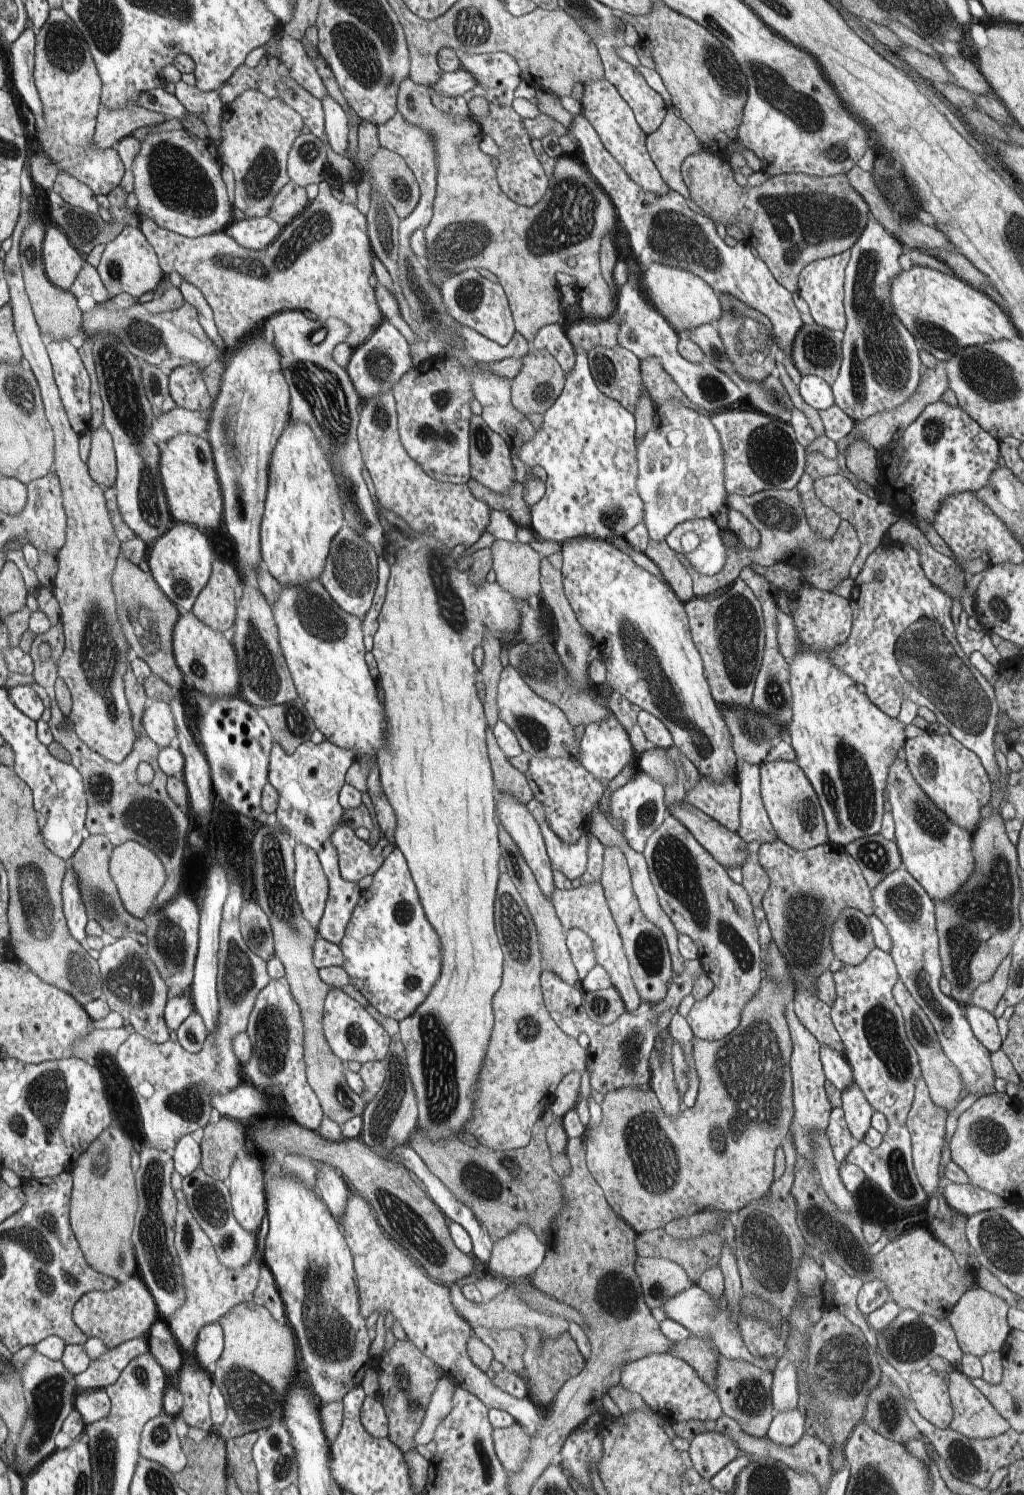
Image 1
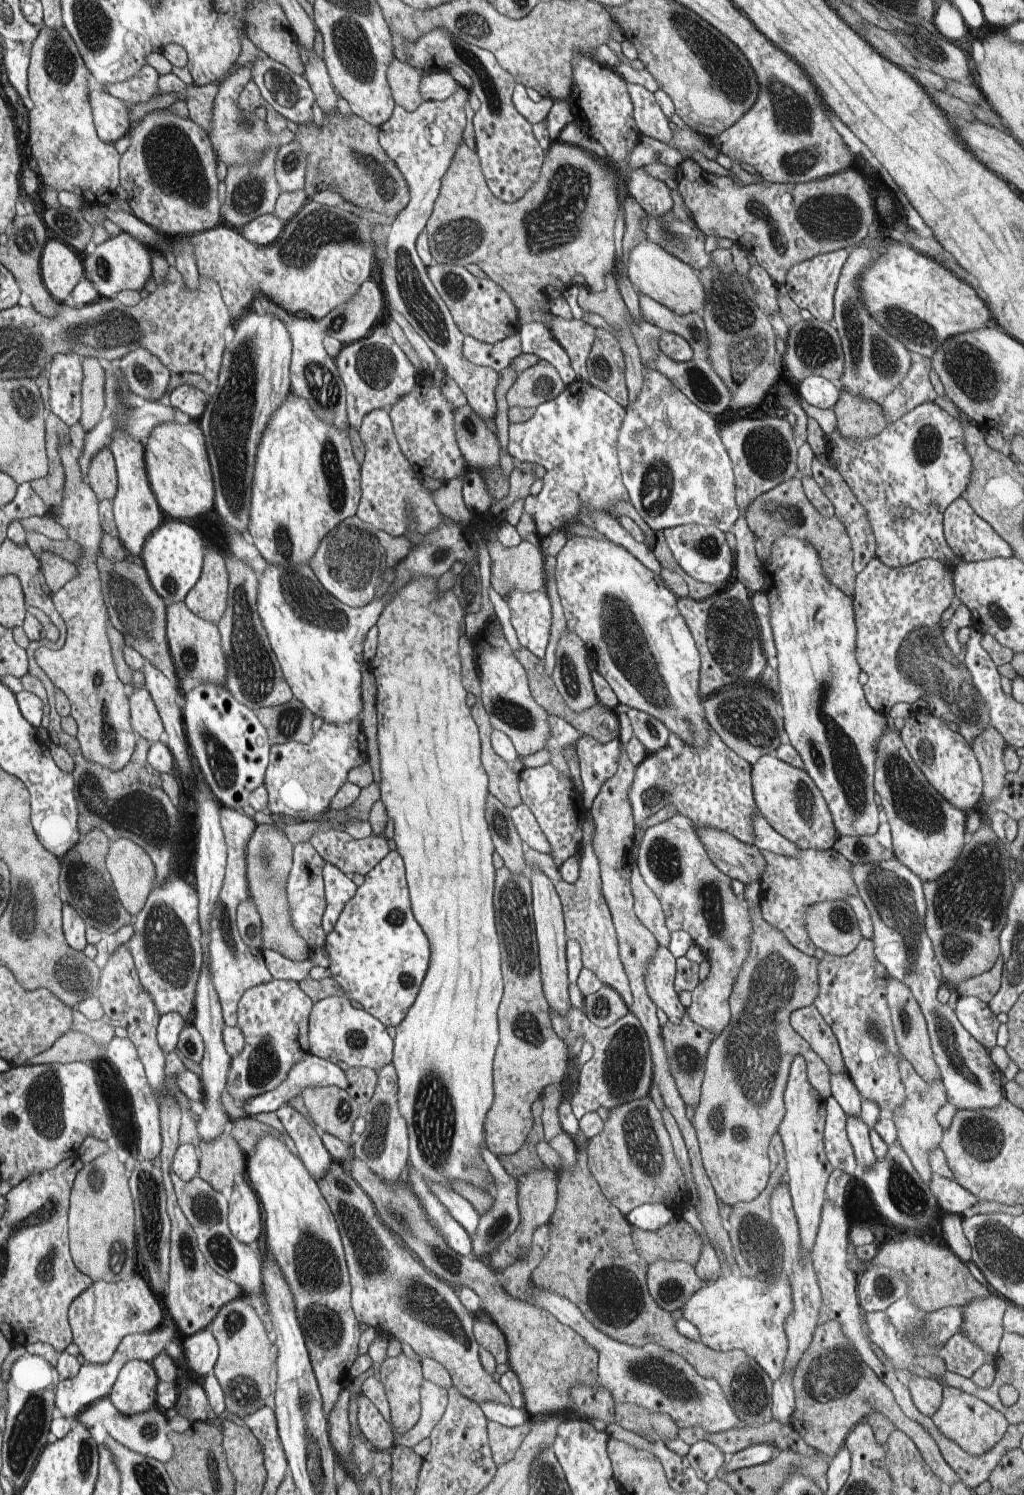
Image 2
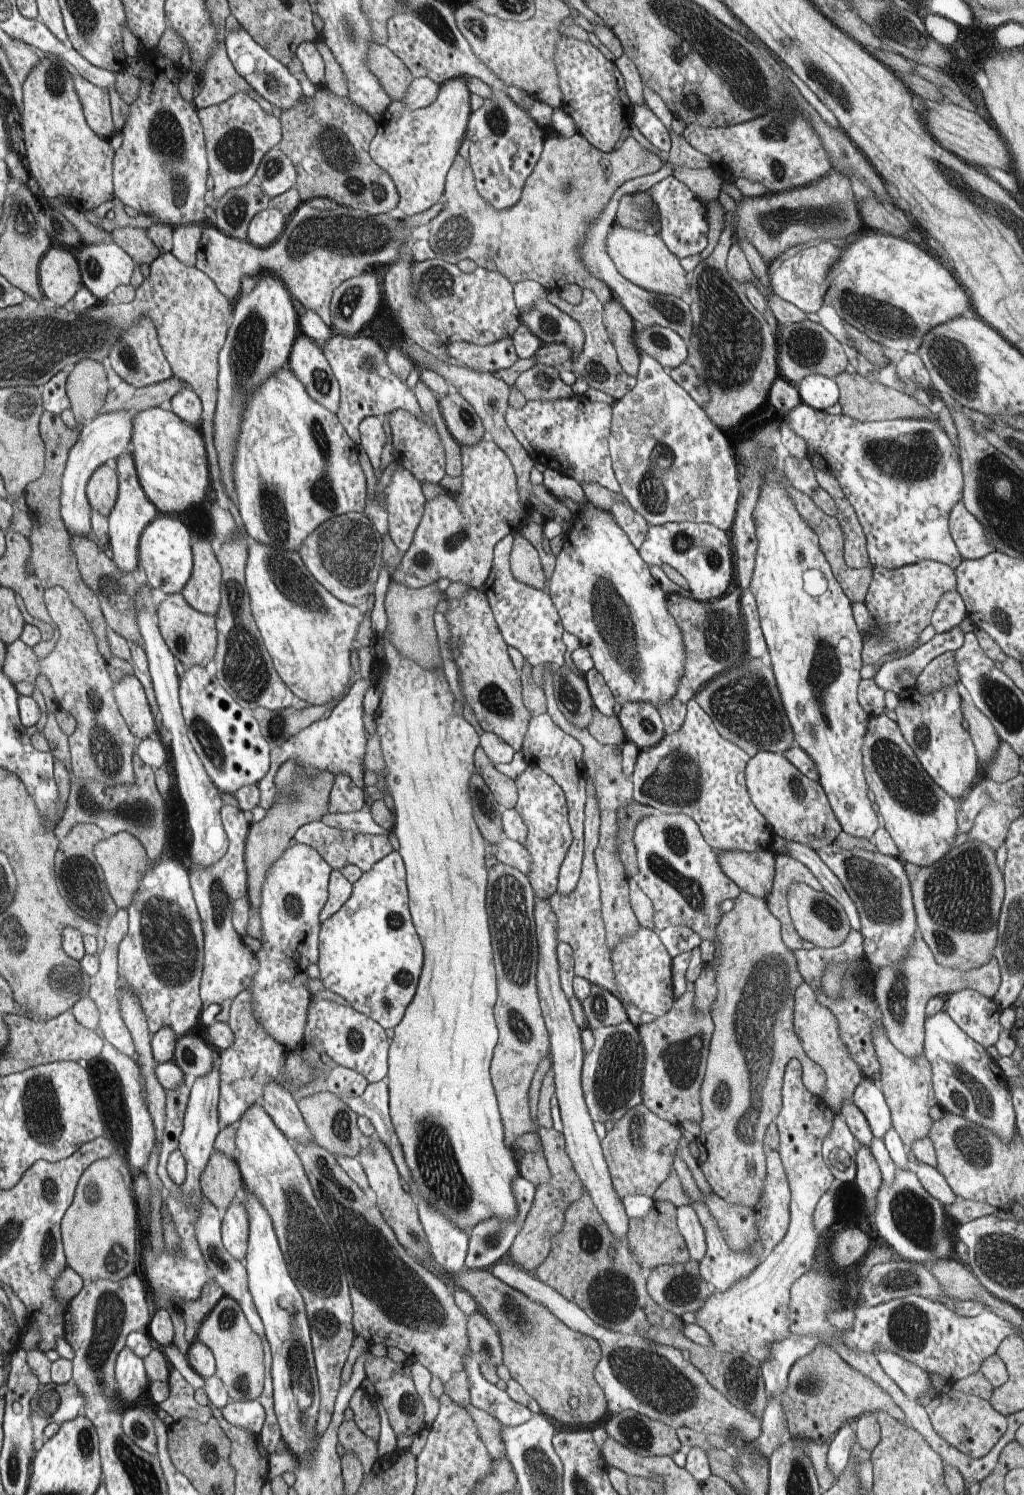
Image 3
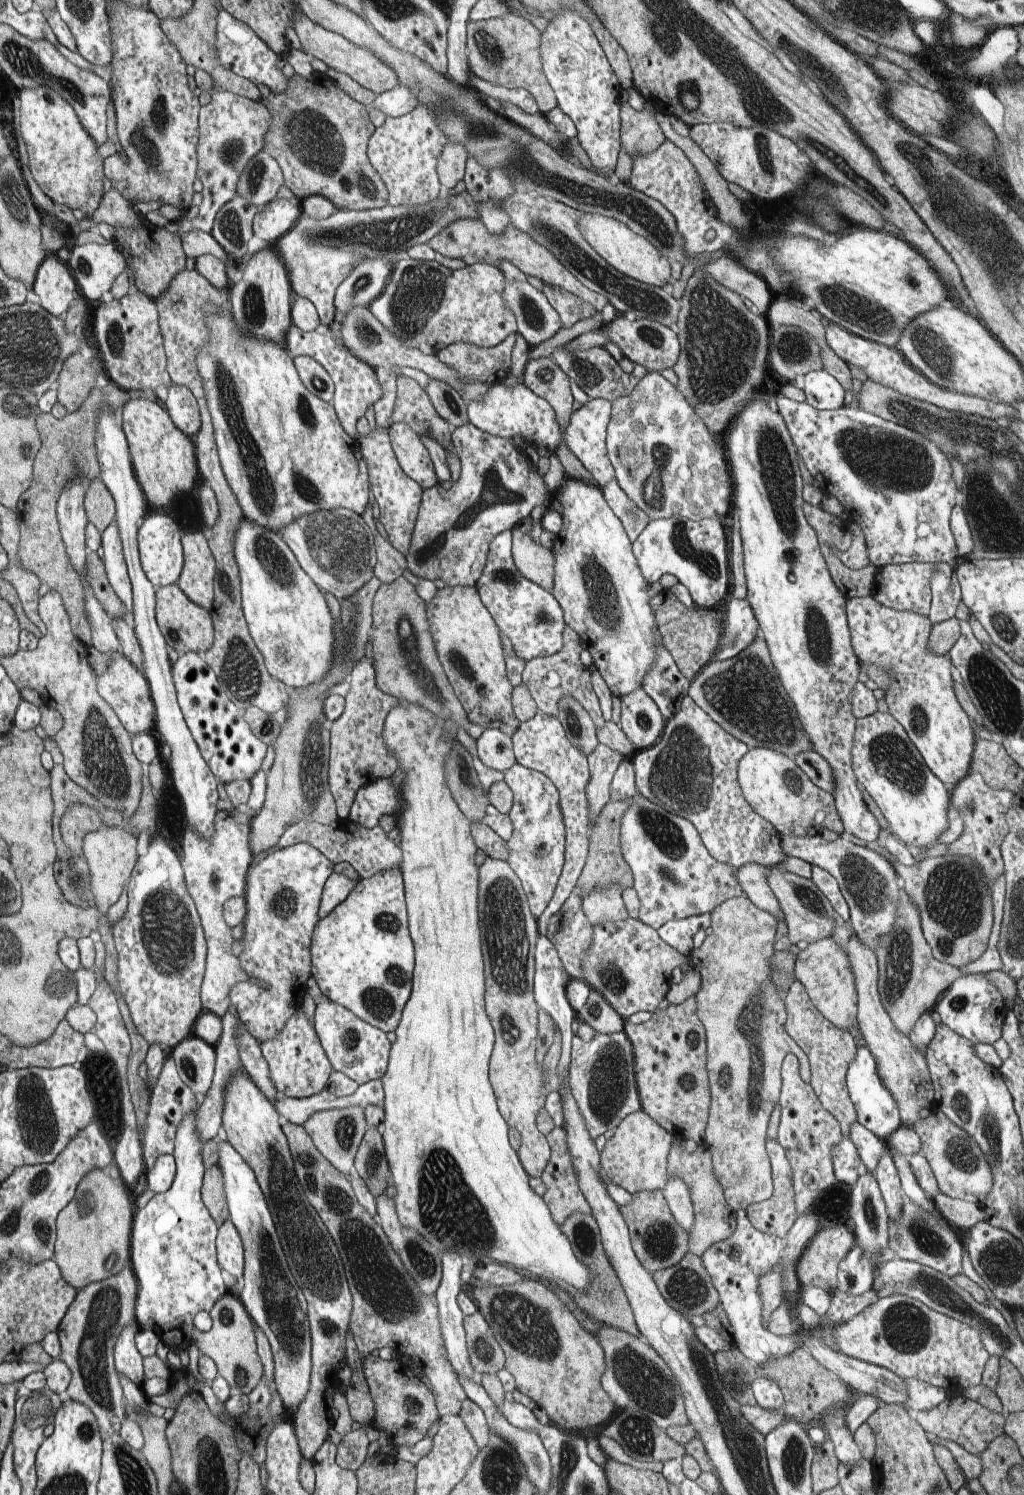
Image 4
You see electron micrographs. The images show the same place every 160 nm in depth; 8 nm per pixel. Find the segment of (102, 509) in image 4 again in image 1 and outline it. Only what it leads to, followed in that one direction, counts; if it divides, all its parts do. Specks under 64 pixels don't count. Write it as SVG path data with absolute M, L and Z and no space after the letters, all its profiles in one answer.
M103 425L92 433L88 468L91 469L94 480L99 484L104 484L105 489L114 487L117 478L115 450L112 436Z

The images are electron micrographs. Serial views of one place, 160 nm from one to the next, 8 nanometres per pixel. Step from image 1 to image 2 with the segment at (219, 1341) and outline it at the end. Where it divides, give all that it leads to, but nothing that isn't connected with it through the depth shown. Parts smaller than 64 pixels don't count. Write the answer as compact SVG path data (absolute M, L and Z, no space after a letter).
M209 1328L184 1338L183 1346L186 1362L198 1376L206 1377L213 1372L219 1356L219 1348Z

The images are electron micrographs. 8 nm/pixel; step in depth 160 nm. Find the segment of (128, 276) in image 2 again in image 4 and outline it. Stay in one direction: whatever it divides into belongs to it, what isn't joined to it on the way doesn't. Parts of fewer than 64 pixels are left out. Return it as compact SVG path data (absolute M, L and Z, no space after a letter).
M112 242L106 246L98 243L76 245L65 258L79 281L81 294L90 300L98 300L108 292L126 268L126 258L121 250L112 246Z

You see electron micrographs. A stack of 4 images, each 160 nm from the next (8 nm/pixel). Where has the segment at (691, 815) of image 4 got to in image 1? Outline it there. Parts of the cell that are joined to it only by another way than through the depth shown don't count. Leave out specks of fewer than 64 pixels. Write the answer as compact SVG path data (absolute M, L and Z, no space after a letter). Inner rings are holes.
M638 769L638 772L625 786L612 792L610 796L610 812L614 818L618 818L624 824L624 837L628 845L636 852L643 853L648 838L656 832L656 828L662 824L666 816L665 790L658 780L654 780L650 774ZM735 771L732 776L716 782L708 776L698 774L696 786L687 788L687 799L694 808L698 808L721 827L737 832L740 826L741 791Z

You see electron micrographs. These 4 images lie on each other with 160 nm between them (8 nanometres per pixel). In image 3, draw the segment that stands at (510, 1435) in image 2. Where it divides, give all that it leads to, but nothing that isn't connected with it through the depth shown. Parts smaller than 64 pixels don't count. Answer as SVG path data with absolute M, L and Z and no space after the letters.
M469 1405L467 1407L468 1414L470 1414L480 1437L488 1450L491 1460L500 1460L502 1456L506 1455L506 1448L502 1442L502 1432L500 1432L501 1423L494 1417L476 1408L476 1406Z

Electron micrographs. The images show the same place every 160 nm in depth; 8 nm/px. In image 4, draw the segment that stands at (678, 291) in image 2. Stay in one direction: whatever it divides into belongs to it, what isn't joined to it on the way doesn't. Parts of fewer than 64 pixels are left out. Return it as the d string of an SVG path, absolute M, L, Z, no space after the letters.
M581 212L577 219L584 238L598 254L608 261L617 271L634 280L652 286L670 288L674 282L670 276L671 262L660 254L660 251L643 236L630 230L623 222L599 214Z

